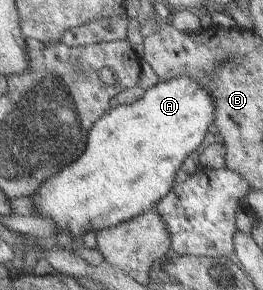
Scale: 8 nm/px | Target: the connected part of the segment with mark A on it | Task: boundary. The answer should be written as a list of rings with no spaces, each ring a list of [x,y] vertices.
[[[188,74],[166,82],[159,79],[156,86],[145,90],[141,99],[128,106],[118,105],[95,123],[82,154],[75,161],[69,162],[69,165],[61,166],[44,181],[43,188],[31,196],[38,214],[52,221],[56,233],[68,233],[72,238],[72,246],[77,248],[89,231],[97,232],[98,235],[101,230],[147,213],[173,191],[177,170],[193,151],[201,147],[209,127],[215,121],[216,98],[200,82]]]

